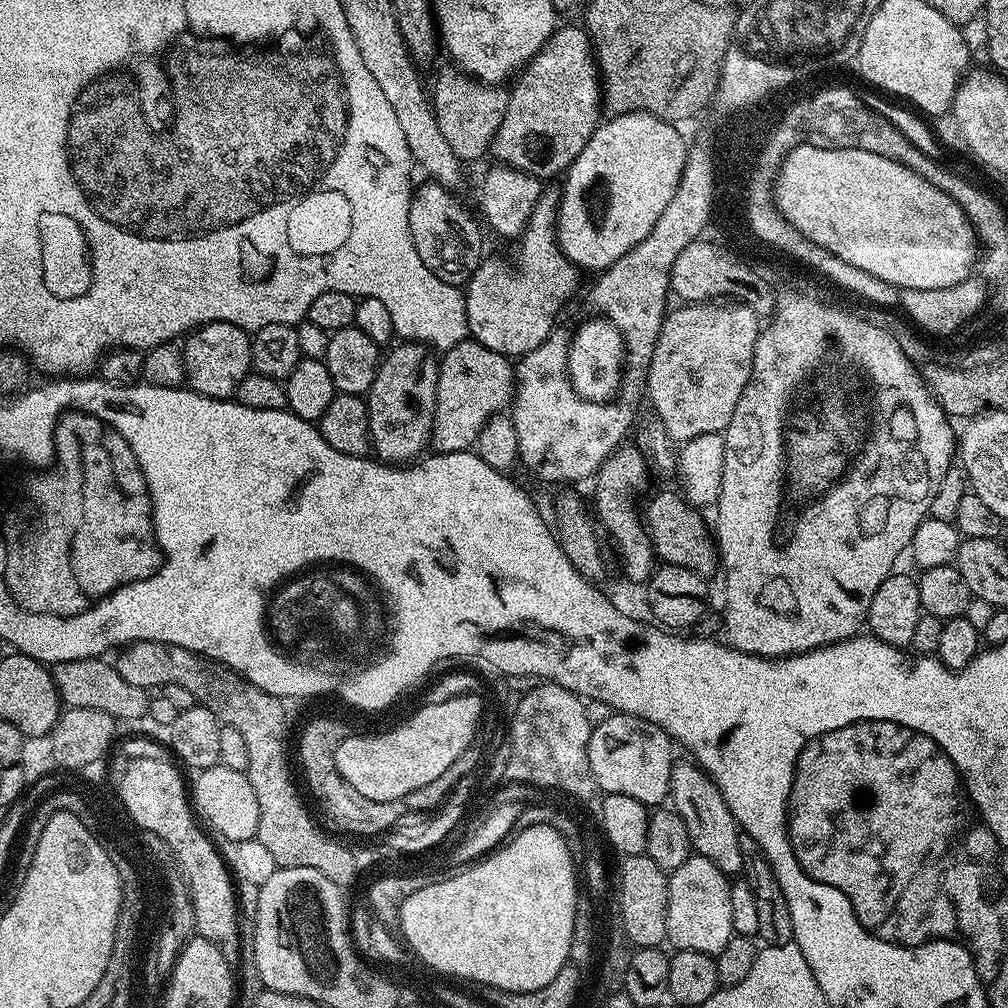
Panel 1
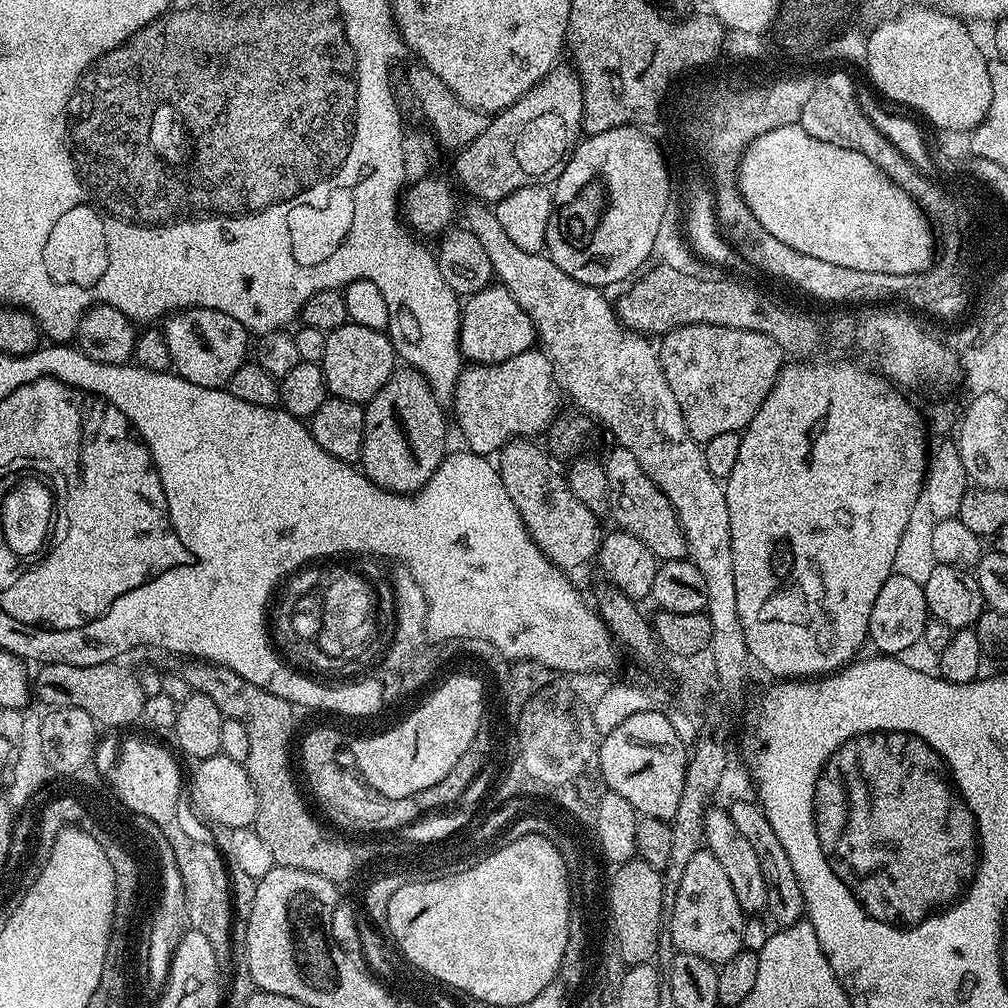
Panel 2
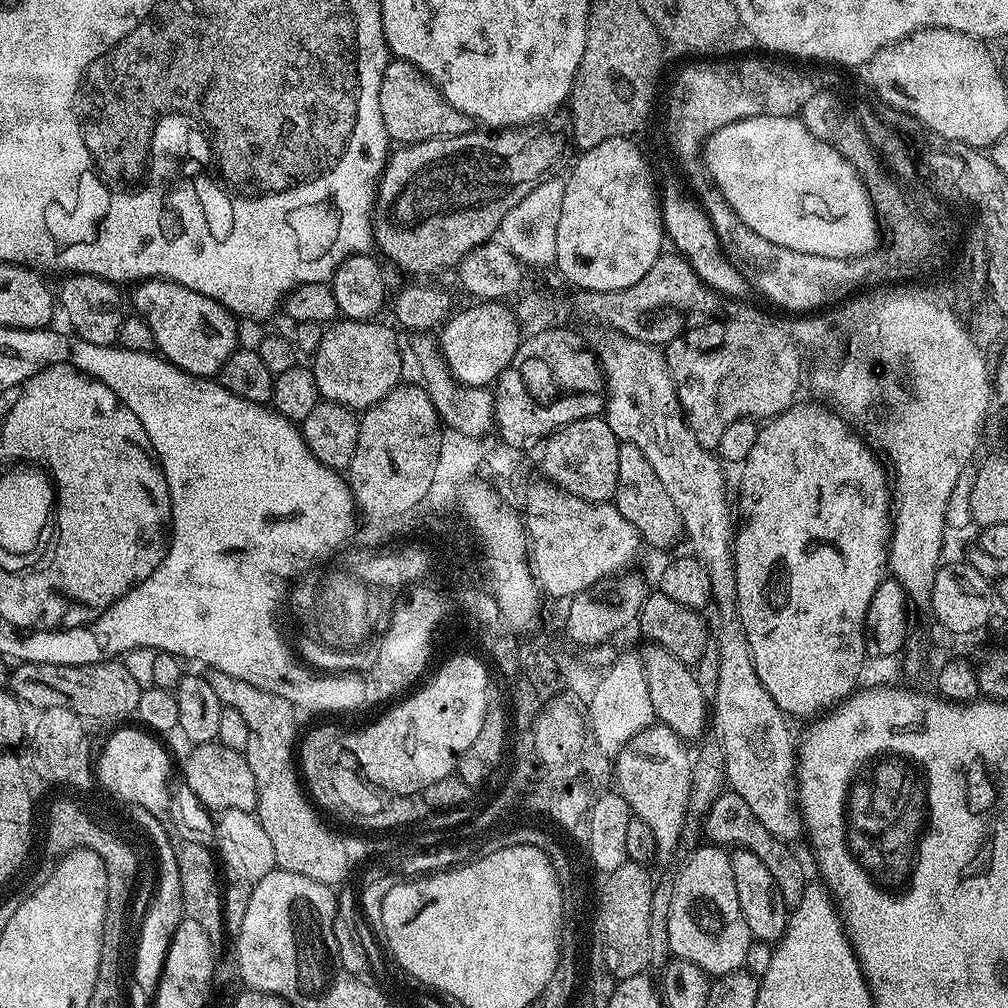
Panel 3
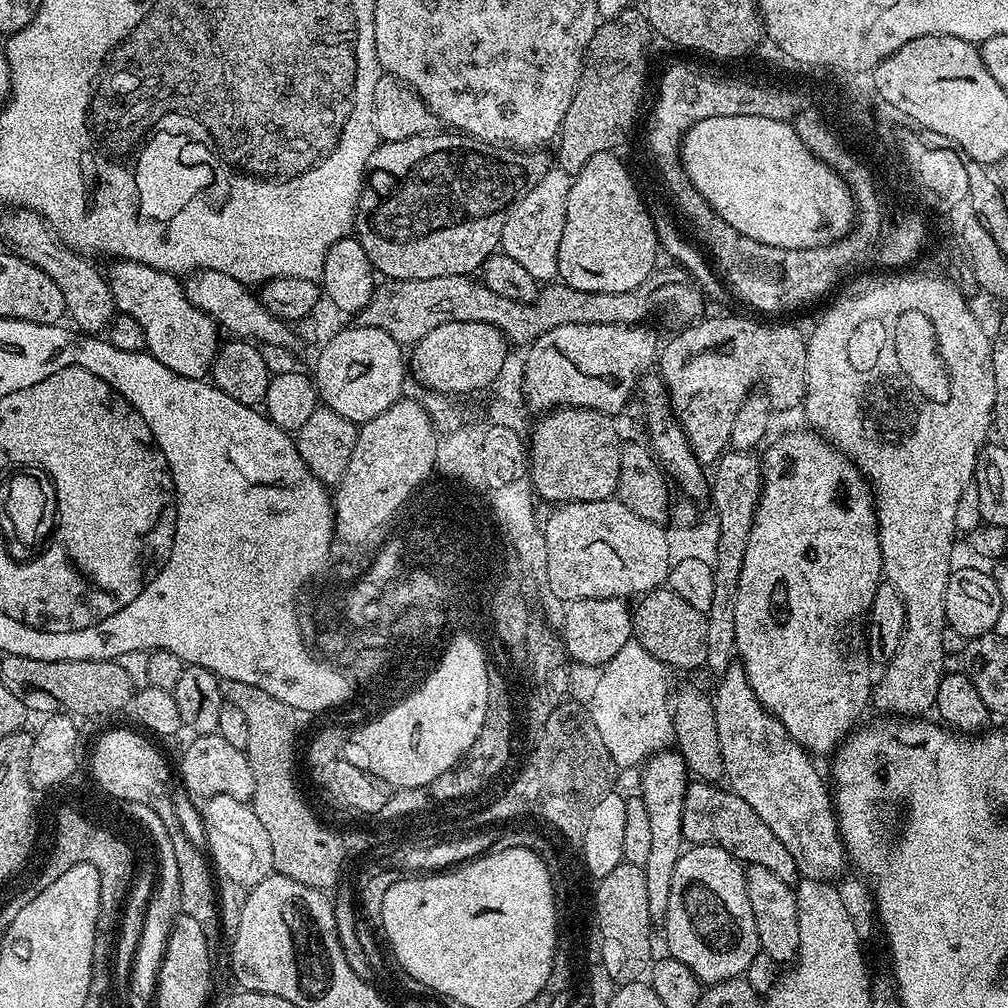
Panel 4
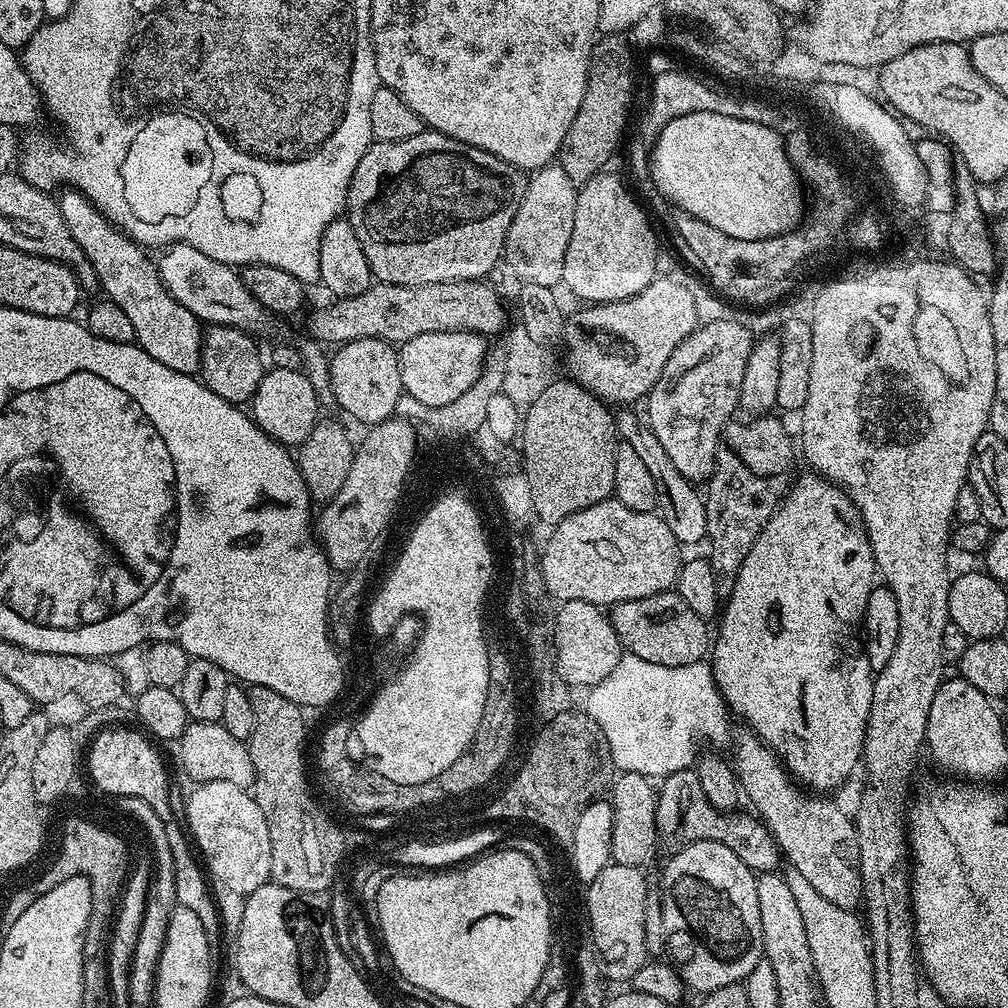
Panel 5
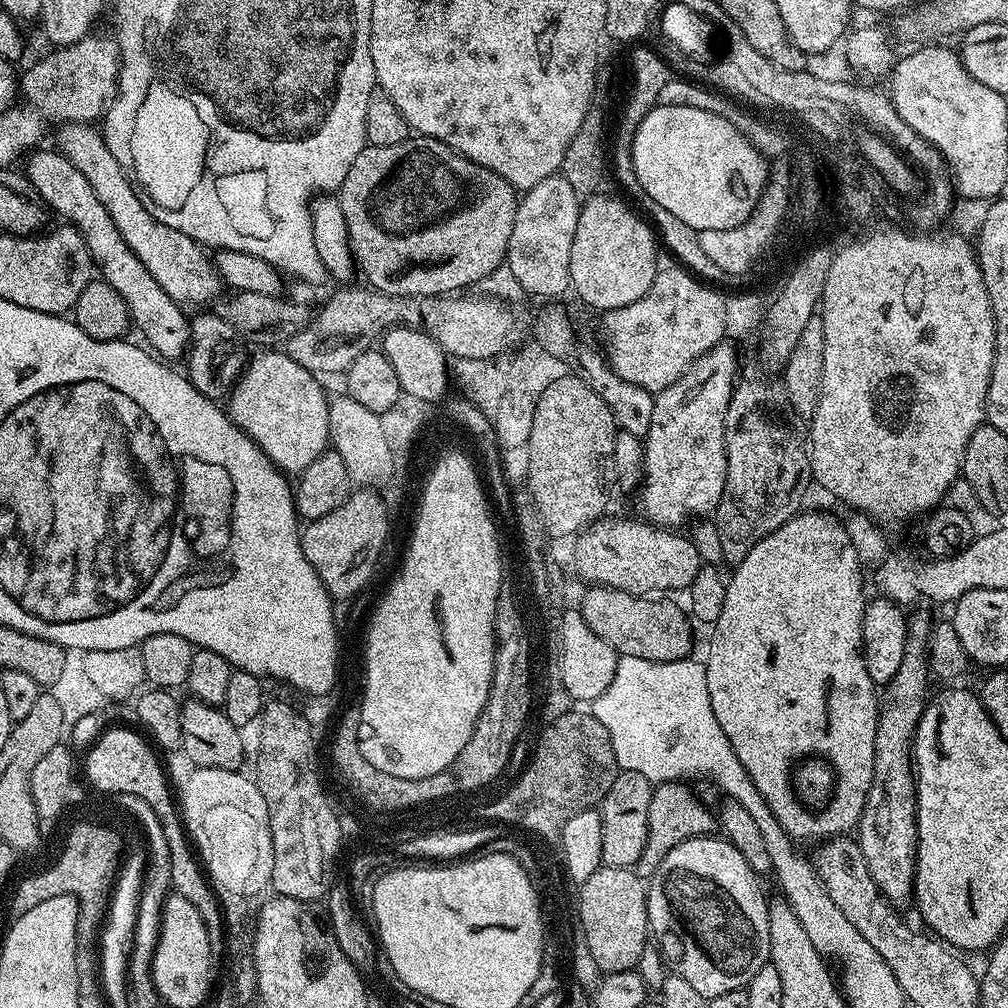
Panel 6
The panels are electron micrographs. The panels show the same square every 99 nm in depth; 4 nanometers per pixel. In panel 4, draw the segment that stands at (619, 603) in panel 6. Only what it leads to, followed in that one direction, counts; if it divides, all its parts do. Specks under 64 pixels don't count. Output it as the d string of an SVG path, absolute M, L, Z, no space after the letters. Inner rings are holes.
M661 586L639 597L638 603L632 608L632 635L635 643L643 646L658 662L662 662L669 669L681 668L684 672L692 672L695 668L703 669L706 665L706 630L708 617L703 612L694 610L683 598L678 598L667 586Z

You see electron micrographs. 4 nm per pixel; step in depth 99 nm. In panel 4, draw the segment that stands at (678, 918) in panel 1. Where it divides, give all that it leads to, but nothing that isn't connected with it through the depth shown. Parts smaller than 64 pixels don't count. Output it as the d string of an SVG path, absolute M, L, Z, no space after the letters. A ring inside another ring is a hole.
M698 844L681 852L678 866L674 866L674 878L670 878L670 906L662 931L668 935L667 951L678 962L690 966L701 985L744 976L750 962L754 962L761 952L758 926L754 926L754 910L750 910L750 898L746 895L744 869L745 865L729 849L709 844Z

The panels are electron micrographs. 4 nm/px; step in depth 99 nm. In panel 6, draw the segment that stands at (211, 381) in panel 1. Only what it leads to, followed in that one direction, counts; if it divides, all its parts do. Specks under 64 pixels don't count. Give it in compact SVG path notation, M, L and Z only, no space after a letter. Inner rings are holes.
M59 150L40 151L33 151L27 157L29 160L28 168L26 167L28 181L34 186L37 196L49 209L52 207L61 216L61 221L80 231L92 255L93 265L98 269L102 279L114 286L118 294L122 294L131 323L135 327L137 324L141 334L148 339L147 347L165 361L176 362L172 360L178 359L179 356L181 359L188 351L190 320L187 315L184 317L185 309L172 300L170 294L166 294L166 290L158 286L158 282L154 282L150 270L146 270L146 266L138 262L138 254L134 254L134 250L126 246L122 234L118 234L114 226L114 218L106 214L106 206L98 202L98 194L94 194L94 186L86 182L82 170L78 170L78 166L70 163Z

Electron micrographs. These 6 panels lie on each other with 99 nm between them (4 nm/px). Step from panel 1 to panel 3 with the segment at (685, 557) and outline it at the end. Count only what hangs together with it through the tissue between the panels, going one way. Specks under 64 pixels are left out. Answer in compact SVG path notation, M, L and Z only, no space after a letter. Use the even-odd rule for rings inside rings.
M621 443L618 450L618 486L614 497L616 509L634 526L634 530L640 535L641 541L652 548L672 548L679 540L682 540L680 515L670 502L670 494L658 482L658 474L654 474L654 466L646 462L642 450L633 444Z

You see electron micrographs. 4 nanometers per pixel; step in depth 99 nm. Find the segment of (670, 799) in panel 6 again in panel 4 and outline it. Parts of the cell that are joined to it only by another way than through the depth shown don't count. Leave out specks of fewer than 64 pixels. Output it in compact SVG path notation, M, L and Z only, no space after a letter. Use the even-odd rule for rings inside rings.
M712 782L689 783L686 798L682 802L682 834L685 841L692 846L709 844L734 850L737 860L745 865L766 866L766 870L770 870L770 874L775 874L781 882L795 886L802 879L798 866L794 862L794 854L790 854L790 850L786 850L786 846L782 846L780 839L771 832L770 826L766 826L766 822L762 822L762 818L758 818L758 814L754 814L754 810L750 810L748 803L742 802L742 798L738 798L738 794L727 787L717 786Z

